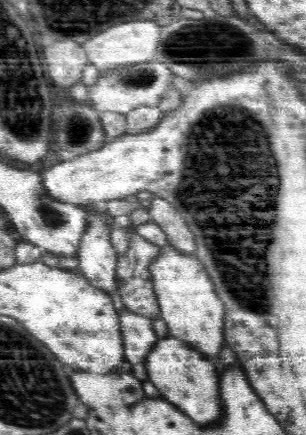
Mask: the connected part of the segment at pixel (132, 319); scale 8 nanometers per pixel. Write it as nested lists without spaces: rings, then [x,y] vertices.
[[[122,309],[118,314],[123,336],[125,360],[131,364],[145,364],[159,338],[152,327],[152,319]]]

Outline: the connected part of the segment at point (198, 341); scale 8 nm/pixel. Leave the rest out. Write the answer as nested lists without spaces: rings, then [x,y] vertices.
[[[148,220],[135,226],[135,231],[160,245],[162,249],[162,254],[151,266],[151,273],[155,281],[161,318],[166,322],[169,334],[189,344],[194,351],[200,352],[210,362],[218,360],[214,356],[222,350],[225,343],[225,308],[204,266],[195,255],[188,256],[173,250],[165,238],[164,231],[154,221]]]

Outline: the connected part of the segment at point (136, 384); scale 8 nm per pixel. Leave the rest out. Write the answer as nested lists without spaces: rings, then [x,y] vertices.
[[[121,367],[108,374],[86,373],[72,374],[72,388],[78,398],[88,406],[132,406],[147,397],[142,389],[143,381],[131,372],[122,372]]]

